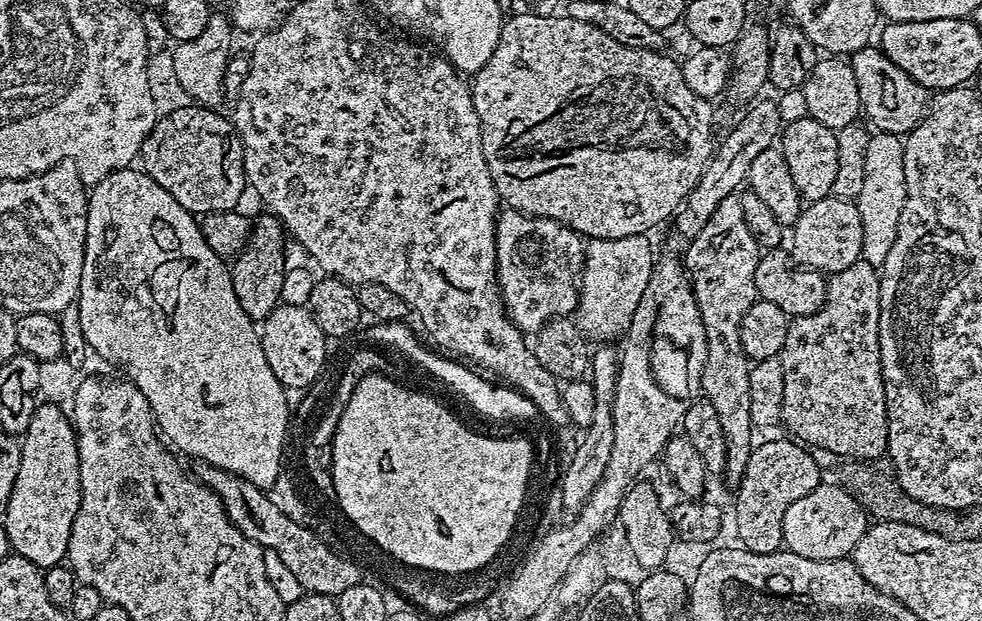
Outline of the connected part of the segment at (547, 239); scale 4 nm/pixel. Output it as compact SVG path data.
M505 207L496 218L496 281L504 299L504 308L513 324L525 334L535 334L543 324L557 318L568 318L580 302L580 273L584 270L586 244L579 232L541 216L527 216Z

